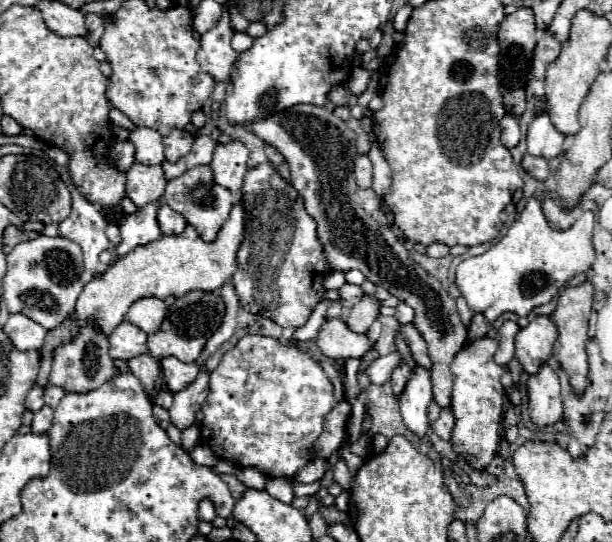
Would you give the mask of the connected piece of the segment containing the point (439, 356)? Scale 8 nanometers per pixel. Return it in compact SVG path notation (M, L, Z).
M317 105L289 107L271 117L249 123L249 129L287 159L291 185L301 195L307 213L317 221L317 237L323 245L329 269L341 273L359 269L371 283L385 287L391 295L413 307L413 325L423 335L433 361L433 399L441 409L449 407L453 389L449 363L457 349L467 341L467 327L461 323L455 299L445 291L443 283L421 269L411 259L405 245L397 241L387 217L379 209L379 197L375 191L369 189L369 193L365 193L357 189L353 179L353 153L357 153L355 133L343 119Z

